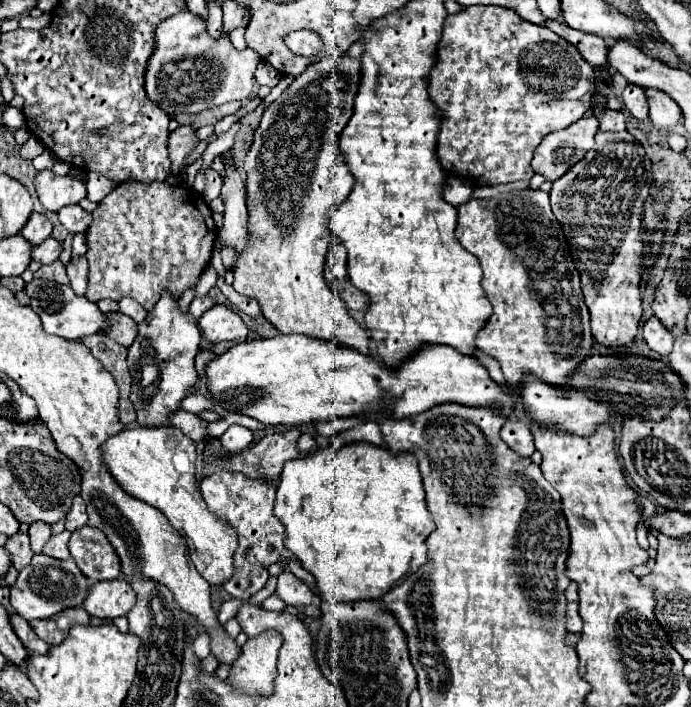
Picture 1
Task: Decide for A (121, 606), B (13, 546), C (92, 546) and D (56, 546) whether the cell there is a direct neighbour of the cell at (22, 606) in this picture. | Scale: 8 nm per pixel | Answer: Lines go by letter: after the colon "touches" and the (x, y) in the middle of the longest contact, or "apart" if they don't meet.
A: touches (86, 594)
B: touches (28, 564)
C: touches (80, 569)
D: touches (54, 557)

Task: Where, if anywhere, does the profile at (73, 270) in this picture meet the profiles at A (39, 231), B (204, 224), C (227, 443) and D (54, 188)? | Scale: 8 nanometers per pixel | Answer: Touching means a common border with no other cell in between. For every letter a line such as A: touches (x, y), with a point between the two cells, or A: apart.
A: apart
B: touches (87, 275)
C: apart
D: apart

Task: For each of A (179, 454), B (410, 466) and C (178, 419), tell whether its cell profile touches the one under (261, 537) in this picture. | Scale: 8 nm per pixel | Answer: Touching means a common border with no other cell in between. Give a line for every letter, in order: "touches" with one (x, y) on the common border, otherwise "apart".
A: touches (228, 525)
B: touches (278, 518)
C: apart

